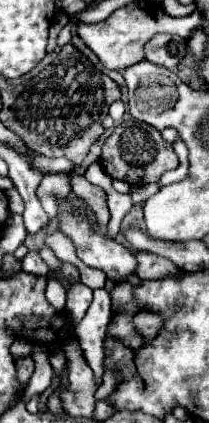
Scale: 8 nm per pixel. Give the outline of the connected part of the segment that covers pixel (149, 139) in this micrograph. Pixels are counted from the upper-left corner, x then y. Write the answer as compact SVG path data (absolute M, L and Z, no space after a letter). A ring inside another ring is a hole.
M122 122L114 128L108 140L102 146L100 162L108 176L120 178L130 186L142 186L150 182L158 182L160 176L168 170L174 170L180 162L170 142L166 142L160 132L144 122Z

